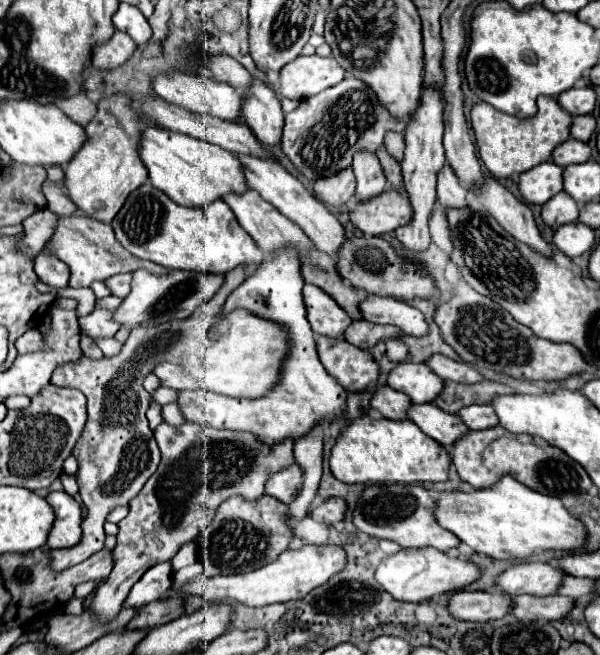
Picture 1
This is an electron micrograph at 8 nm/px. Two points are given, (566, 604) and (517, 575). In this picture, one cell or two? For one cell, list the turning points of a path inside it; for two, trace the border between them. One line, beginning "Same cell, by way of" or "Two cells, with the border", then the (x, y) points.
Two cells, with the border (512, 597), (519, 595), (532, 595), (542, 597), (551, 596), (558, 593)

